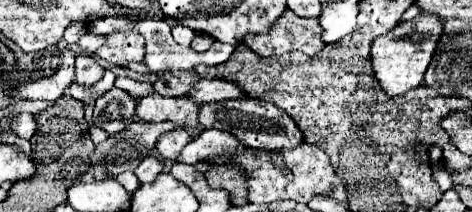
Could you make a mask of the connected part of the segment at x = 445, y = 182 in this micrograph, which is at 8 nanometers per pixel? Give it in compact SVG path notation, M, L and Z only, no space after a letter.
M432 166L432 174L435 181L441 187L440 188L441 192L444 193L453 187L451 175L448 172L444 170L439 170L435 168L435 166Z

